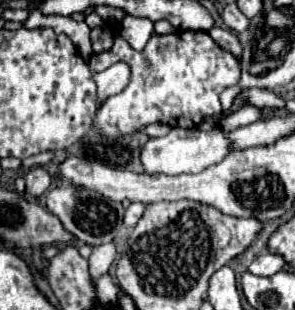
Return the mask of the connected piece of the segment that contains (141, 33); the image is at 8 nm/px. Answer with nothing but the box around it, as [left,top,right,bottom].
[121,16,153,50]

